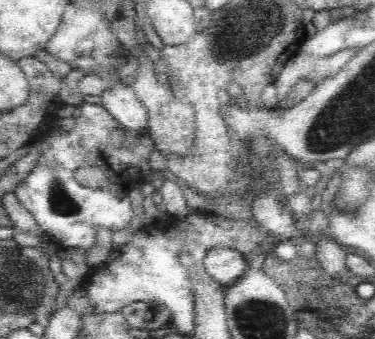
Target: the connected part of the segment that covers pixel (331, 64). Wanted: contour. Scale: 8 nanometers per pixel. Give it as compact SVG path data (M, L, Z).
M299 50L299 54L289 58L281 74L277 76L275 90L279 102L283 102L299 82L323 82L335 78L345 68L349 58L355 56L355 52L357 50L341 50L329 58L311 58L303 50Z

